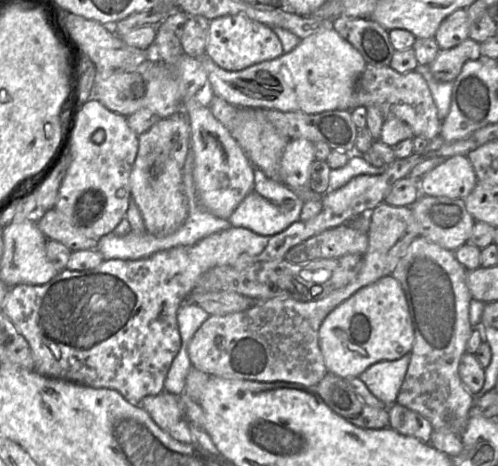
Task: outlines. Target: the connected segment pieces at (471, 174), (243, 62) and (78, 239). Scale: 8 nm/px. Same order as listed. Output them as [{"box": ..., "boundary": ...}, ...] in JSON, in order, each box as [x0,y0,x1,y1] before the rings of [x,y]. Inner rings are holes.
[{"box":[419,155,477,199],"boundary":[[[455,155],[446,158],[423,177],[419,183],[419,194],[465,199],[477,182],[475,171],[467,156]]]},{"box":[205,15,283,71],"boundary":[[[226,15],[209,21],[205,55],[226,71],[243,70],[283,54],[280,40],[273,30],[243,15]]]},{"box":[37,208,99,251],"boundary":[[[56,208],[48,210],[37,221],[37,226],[48,240],[60,242],[71,251],[97,248],[99,239],[87,237],[74,227]]]}]

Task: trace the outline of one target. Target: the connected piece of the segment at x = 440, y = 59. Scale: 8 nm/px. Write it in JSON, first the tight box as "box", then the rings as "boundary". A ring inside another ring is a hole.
{"box":[428,38,482,82],"boundary":[[[467,38],[451,49],[439,50],[434,61],[428,65],[433,77],[439,82],[454,82],[466,62],[482,58],[479,45]]]}

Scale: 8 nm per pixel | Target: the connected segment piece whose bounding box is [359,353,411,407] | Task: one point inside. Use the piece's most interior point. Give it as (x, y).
(384, 379)

